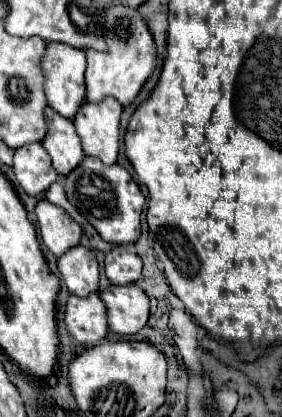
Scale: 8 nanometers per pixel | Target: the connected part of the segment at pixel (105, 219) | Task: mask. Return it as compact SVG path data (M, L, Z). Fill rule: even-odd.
M86 157L80 167L64 177L64 187L70 203L86 217L98 235L114 245L134 243L140 237L140 217L144 209L144 195L132 175L122 165L104 165L96 157Z

